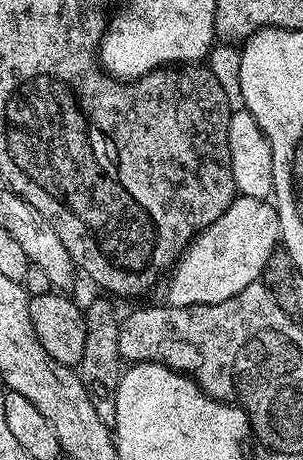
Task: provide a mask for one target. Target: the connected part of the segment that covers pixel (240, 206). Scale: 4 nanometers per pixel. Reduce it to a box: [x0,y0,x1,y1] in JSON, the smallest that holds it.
[165,195,281,308]

